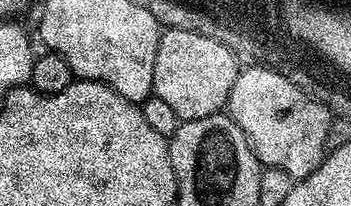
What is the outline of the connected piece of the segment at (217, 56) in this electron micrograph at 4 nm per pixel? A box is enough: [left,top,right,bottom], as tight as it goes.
[152,27,241,120]

